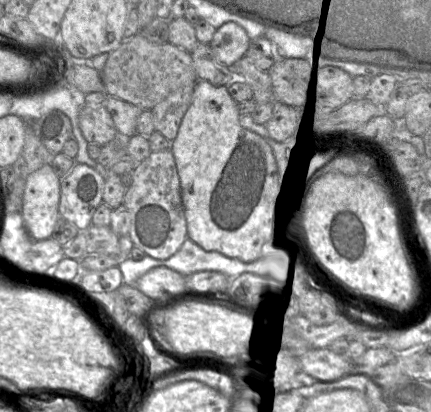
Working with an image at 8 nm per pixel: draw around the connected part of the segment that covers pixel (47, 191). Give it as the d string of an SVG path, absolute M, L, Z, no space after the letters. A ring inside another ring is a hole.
M51 164L42 166L27 177L21 215L32 239L52 237L60 217L60 197L61 179Z

